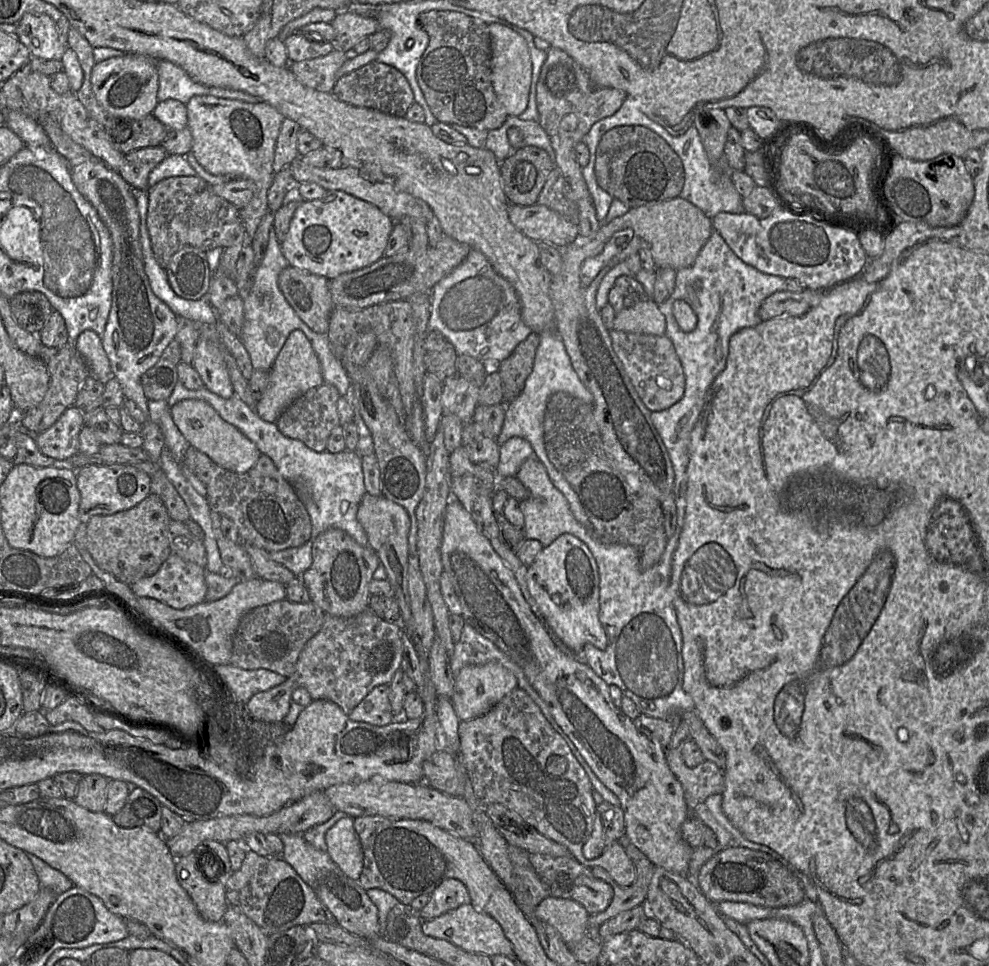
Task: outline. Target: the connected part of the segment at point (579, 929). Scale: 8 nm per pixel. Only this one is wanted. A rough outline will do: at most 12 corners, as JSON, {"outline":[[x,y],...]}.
{"outline":[[547,897],[535,910],[567,945],[589,935],[578,902]]}

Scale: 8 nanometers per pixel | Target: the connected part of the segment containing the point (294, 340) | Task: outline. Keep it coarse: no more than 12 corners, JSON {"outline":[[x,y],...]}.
{"outline":[[292,331],[268,370],[254,410],[275,423],[323,383],[302,331]]}

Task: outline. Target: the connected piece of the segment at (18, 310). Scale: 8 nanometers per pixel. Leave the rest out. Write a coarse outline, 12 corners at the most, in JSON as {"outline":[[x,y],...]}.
{"outline":[[37,291],[16,294],[11,312],[17,324],[38,334],[54,312]]}

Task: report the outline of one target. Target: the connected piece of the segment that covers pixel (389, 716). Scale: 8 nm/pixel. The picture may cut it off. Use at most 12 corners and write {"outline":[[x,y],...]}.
{"outline":[[389,684],[373,688],[348,717],[375,726],[395,715]]}

